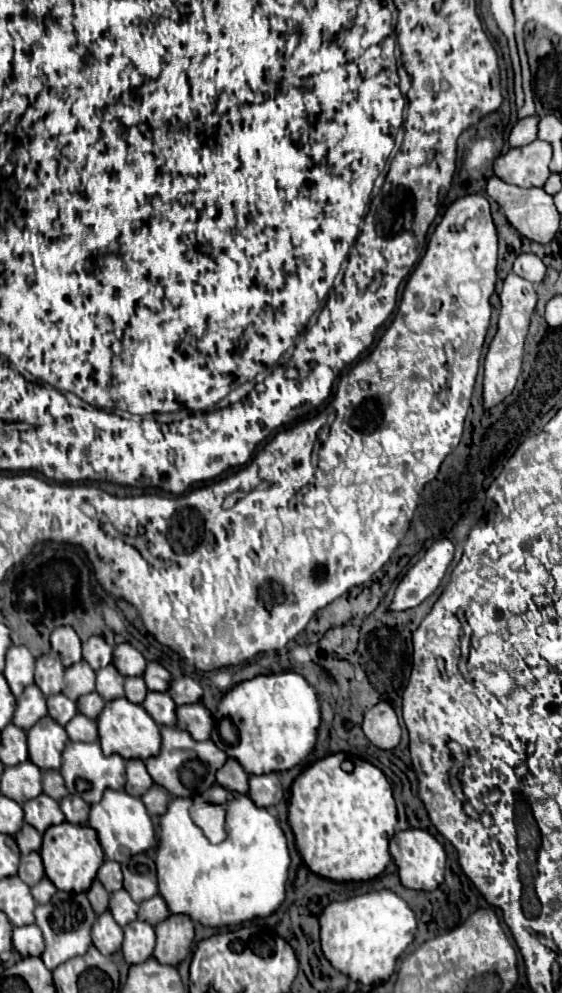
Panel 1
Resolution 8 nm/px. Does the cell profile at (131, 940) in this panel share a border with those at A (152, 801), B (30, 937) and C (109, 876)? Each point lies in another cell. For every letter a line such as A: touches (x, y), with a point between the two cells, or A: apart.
A: apart
B: apart
C: apart

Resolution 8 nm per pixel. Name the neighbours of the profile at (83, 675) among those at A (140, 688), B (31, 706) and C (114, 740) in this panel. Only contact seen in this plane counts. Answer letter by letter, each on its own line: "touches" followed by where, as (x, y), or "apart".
A: apart
B: apart
C: apart

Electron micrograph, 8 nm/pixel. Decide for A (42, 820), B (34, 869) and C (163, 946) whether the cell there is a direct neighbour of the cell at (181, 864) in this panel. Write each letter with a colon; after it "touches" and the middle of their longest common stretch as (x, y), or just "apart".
A: apart
B: apart
C: touches (185, 915)

